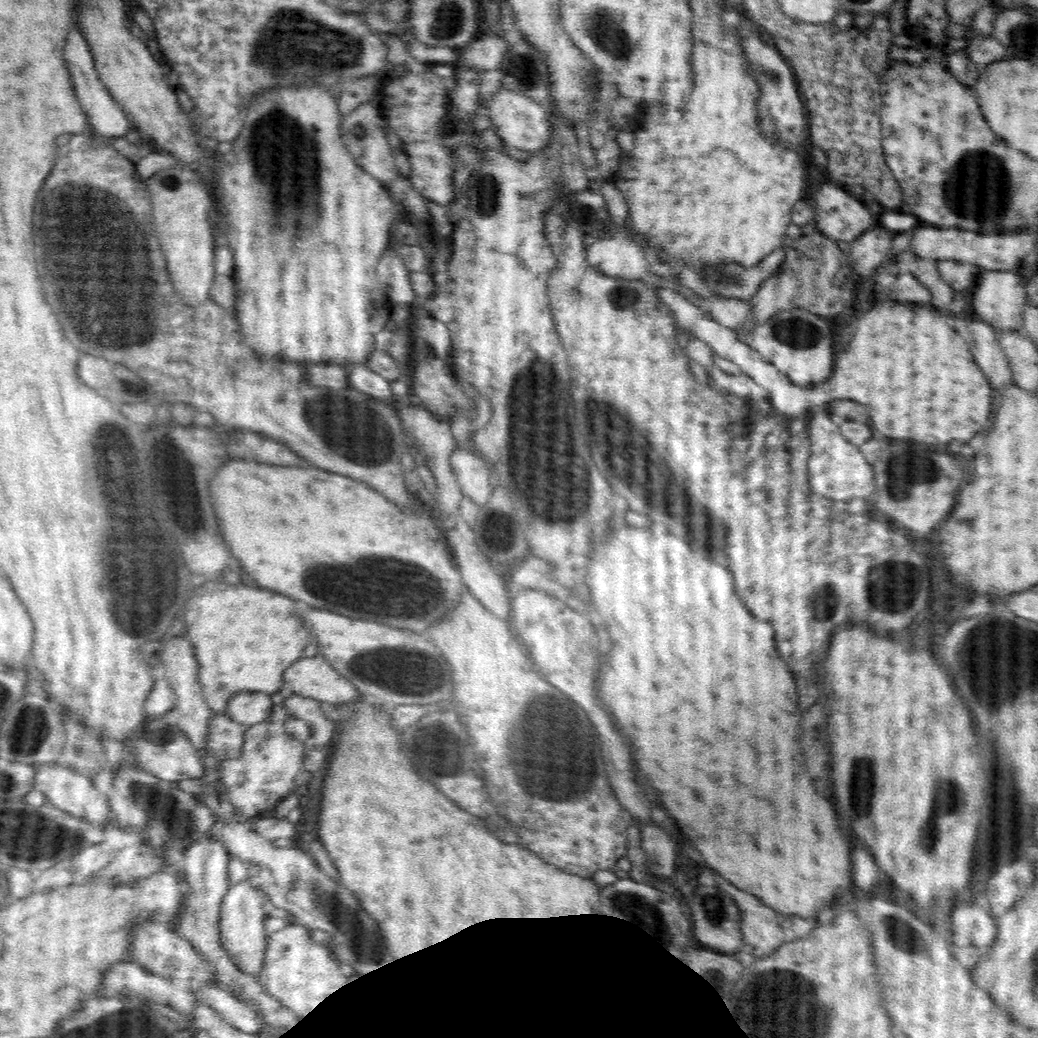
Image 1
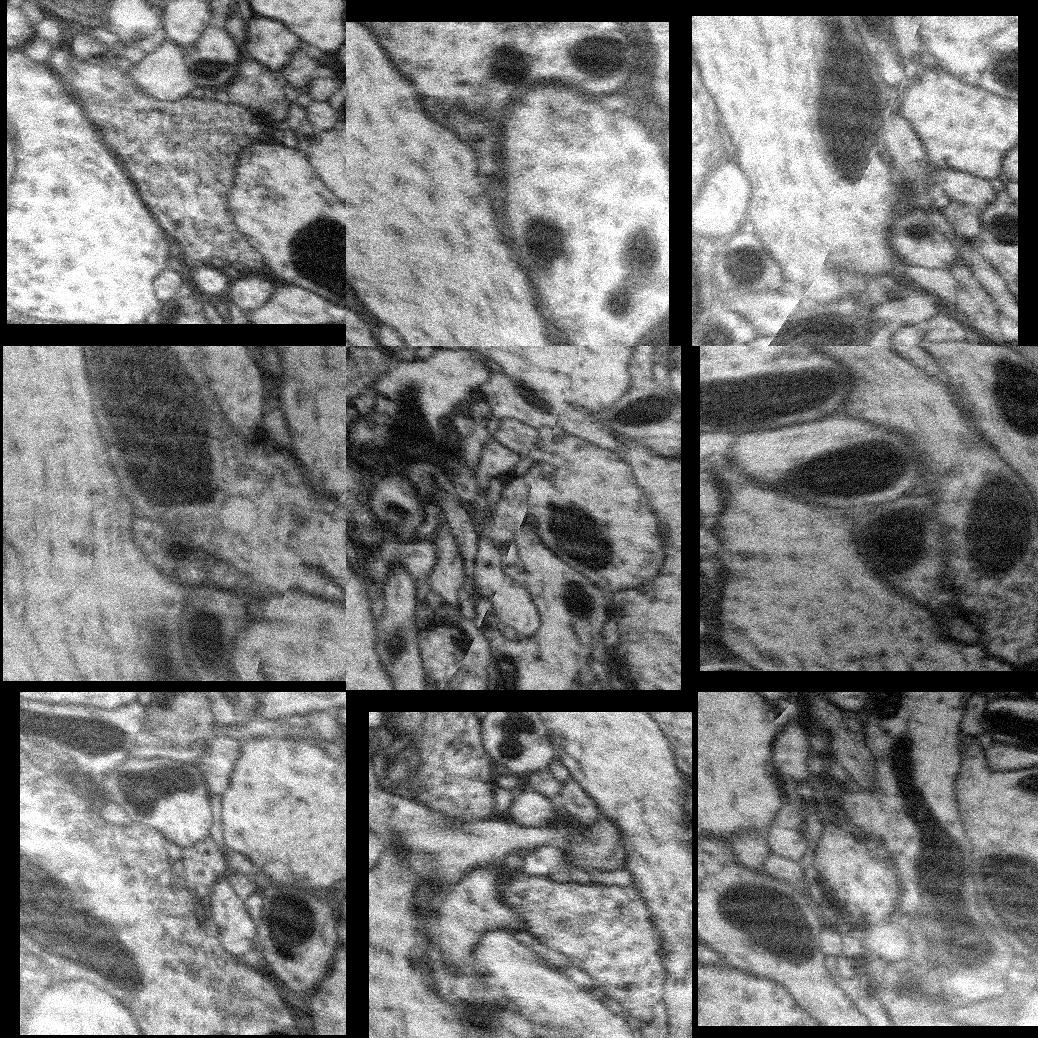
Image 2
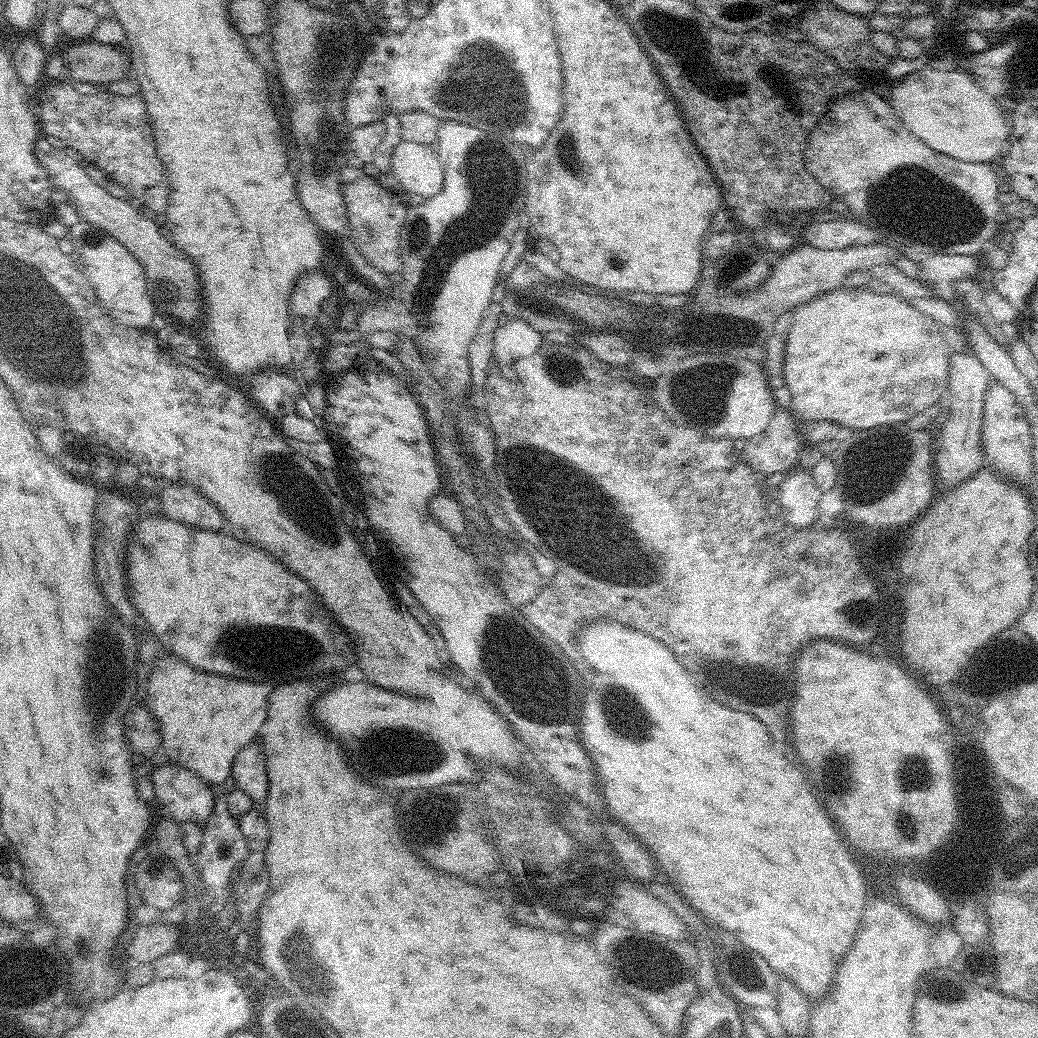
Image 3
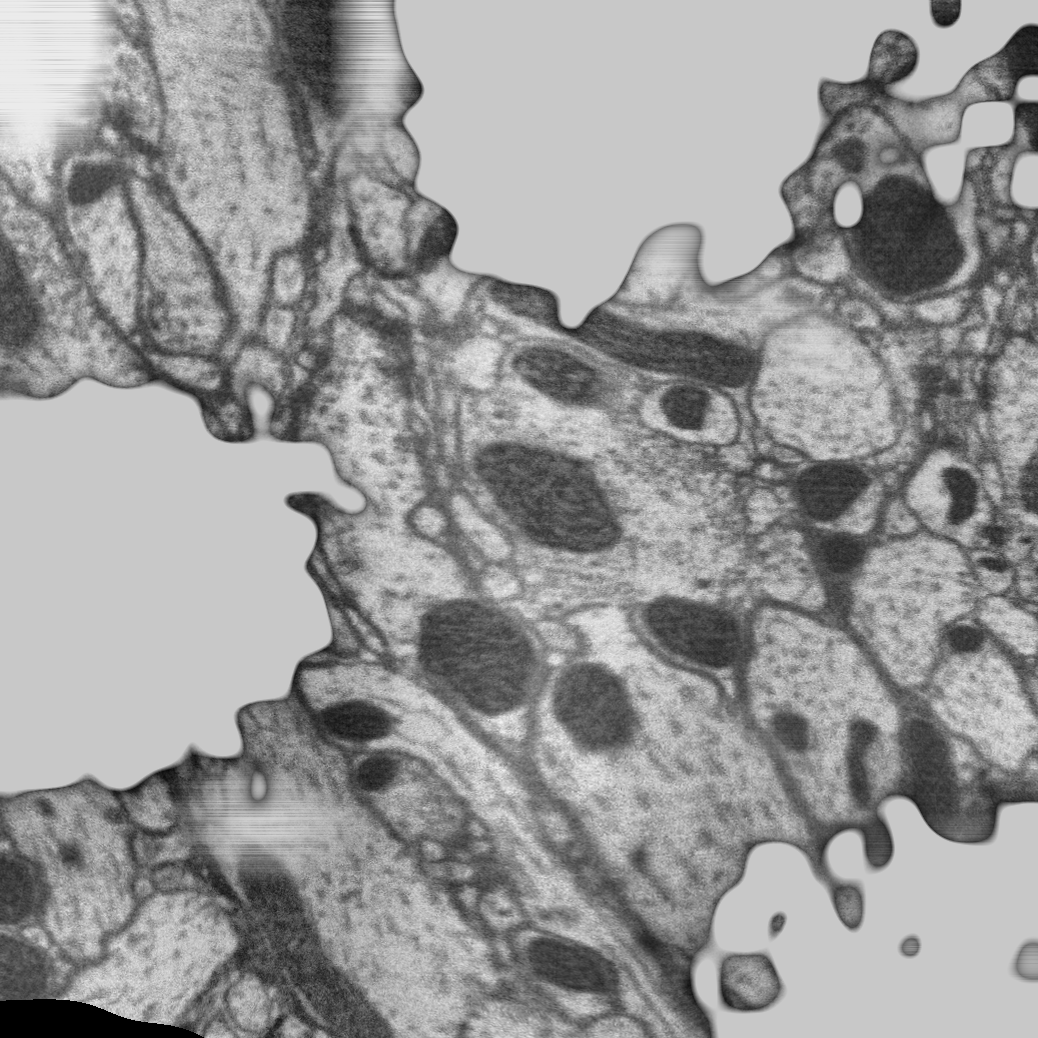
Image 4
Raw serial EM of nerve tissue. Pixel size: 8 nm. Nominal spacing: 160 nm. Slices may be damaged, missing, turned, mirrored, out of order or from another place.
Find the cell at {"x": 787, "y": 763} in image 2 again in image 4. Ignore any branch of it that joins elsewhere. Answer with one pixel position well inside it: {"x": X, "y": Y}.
{"x": 290, "y": 284}

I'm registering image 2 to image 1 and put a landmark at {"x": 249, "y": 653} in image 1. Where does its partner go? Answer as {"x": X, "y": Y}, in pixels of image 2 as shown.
{"x": 968, "y": 154}

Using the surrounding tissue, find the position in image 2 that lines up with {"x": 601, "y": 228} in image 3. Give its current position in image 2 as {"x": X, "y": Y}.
{"x": 55, "y": 258}

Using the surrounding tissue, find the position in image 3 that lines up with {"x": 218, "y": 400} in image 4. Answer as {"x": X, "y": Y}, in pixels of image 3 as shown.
{"x": 243, "y": 382}

